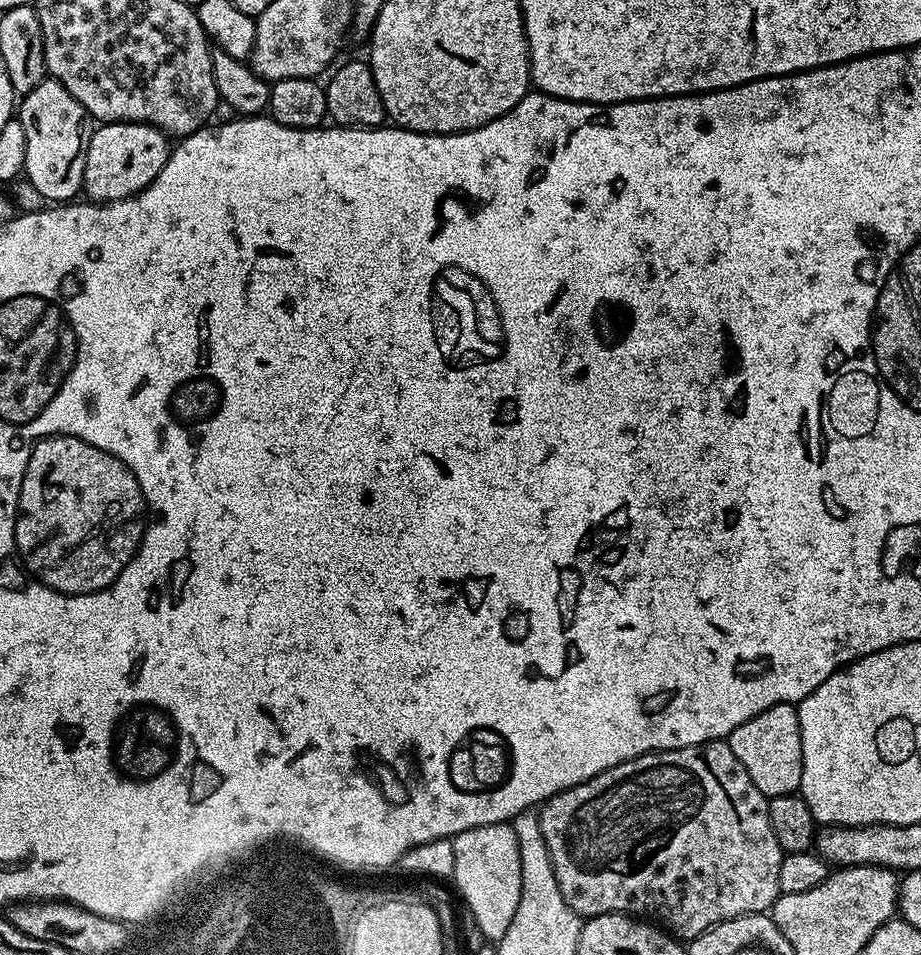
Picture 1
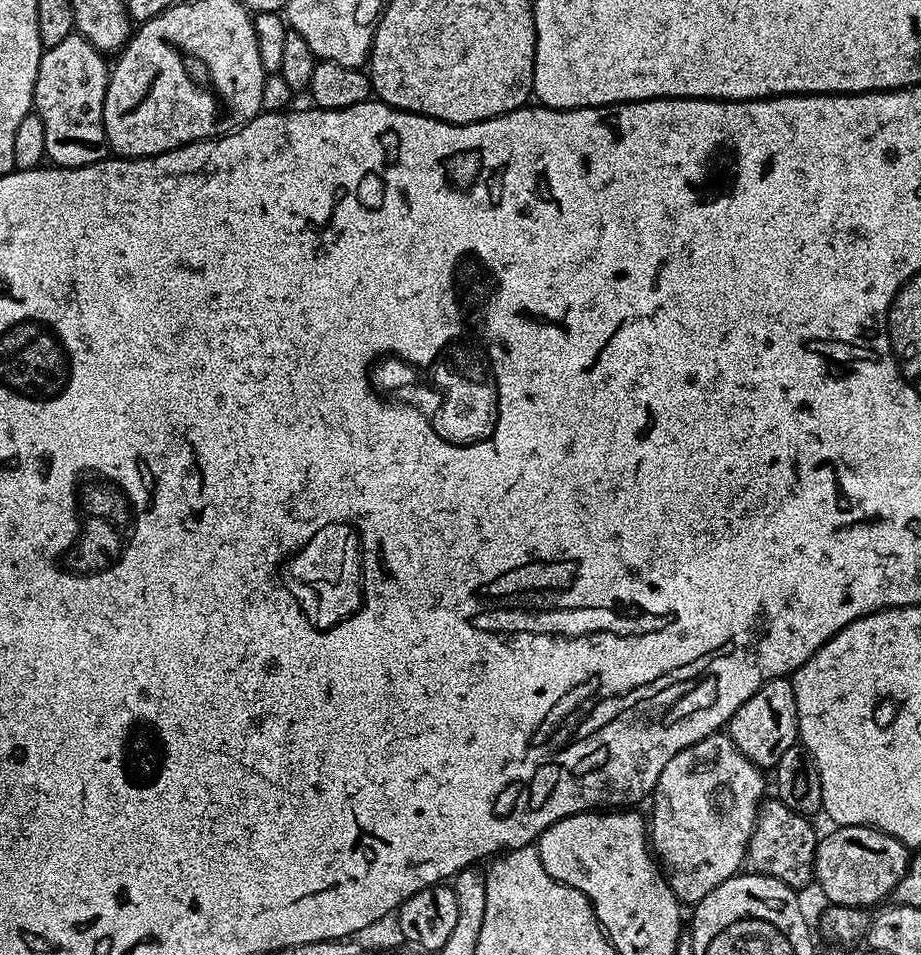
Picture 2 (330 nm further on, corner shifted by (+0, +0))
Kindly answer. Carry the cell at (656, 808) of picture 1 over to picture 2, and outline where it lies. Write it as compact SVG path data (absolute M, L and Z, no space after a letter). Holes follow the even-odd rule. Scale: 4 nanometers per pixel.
M778 798L765 799L756 814L756 825L748 843L747 863L752 863L759 875L773 876L786 886L803 890L814 880L812 863L816 857L818 832L812 829L812 823L809 817L790 810L790 806L786 806Z

